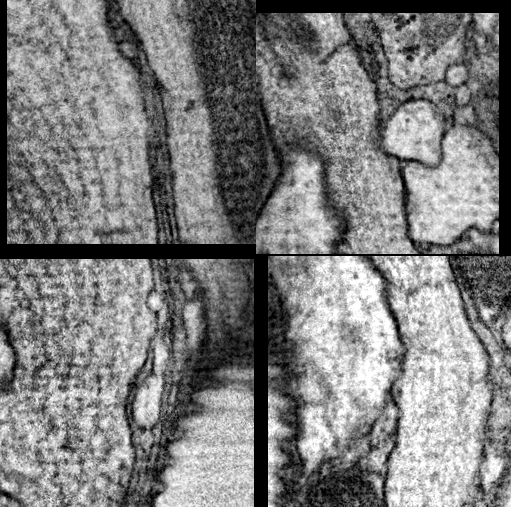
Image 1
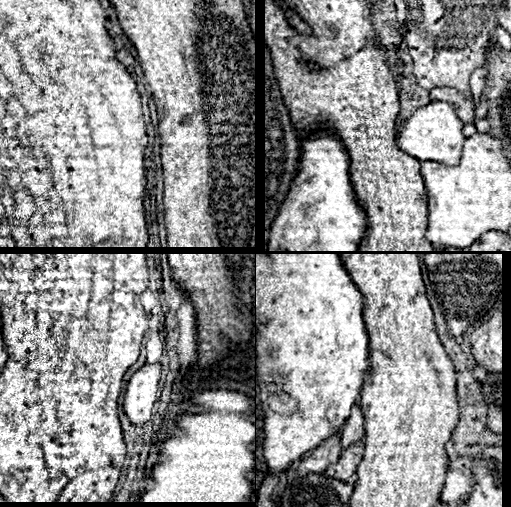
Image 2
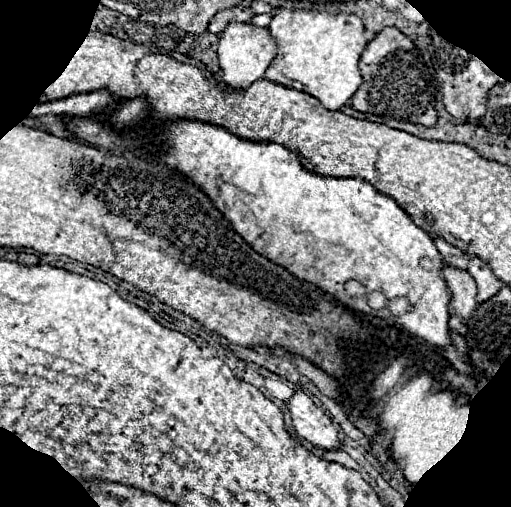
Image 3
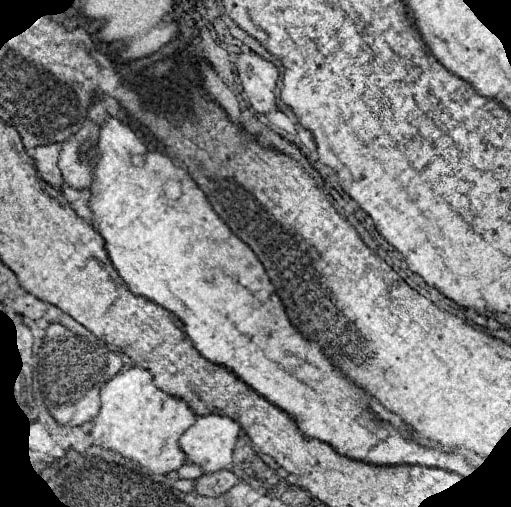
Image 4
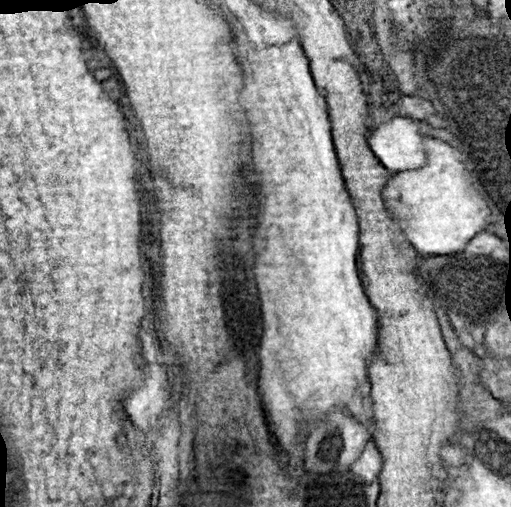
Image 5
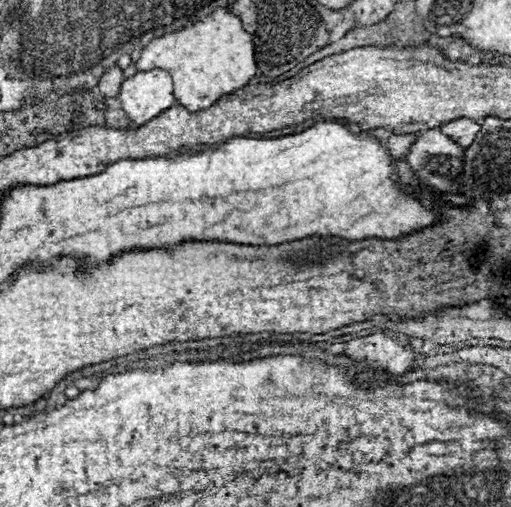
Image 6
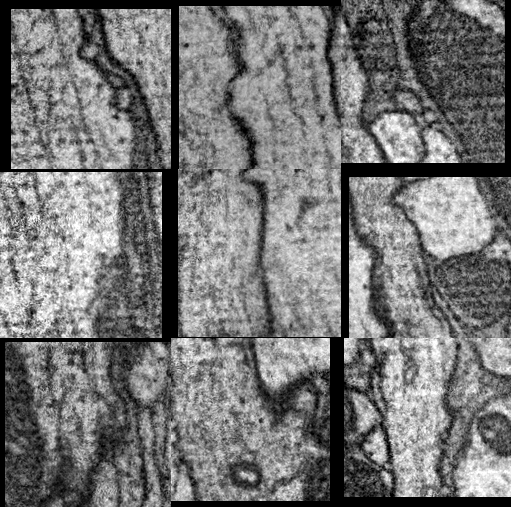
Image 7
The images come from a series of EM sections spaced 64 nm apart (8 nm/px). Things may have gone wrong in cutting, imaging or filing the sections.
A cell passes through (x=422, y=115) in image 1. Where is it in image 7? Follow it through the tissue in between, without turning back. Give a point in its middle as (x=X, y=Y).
(x=399, y=137)

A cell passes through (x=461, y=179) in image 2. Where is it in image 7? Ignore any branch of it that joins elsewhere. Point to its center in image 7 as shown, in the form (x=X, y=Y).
(x=452, y=216)

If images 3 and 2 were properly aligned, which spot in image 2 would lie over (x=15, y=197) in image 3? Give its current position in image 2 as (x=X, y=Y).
(x=171, y=14)

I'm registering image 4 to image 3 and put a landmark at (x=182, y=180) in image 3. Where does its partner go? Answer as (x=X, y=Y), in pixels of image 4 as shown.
(x=303, y=345)

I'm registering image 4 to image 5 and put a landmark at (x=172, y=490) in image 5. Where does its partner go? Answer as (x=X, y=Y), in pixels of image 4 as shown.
(x=192, y=27)

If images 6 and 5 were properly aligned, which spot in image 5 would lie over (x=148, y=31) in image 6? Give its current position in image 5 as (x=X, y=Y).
(x=460, y=145)

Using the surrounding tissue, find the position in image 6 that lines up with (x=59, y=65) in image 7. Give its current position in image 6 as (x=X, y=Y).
(x=54, y=453)

